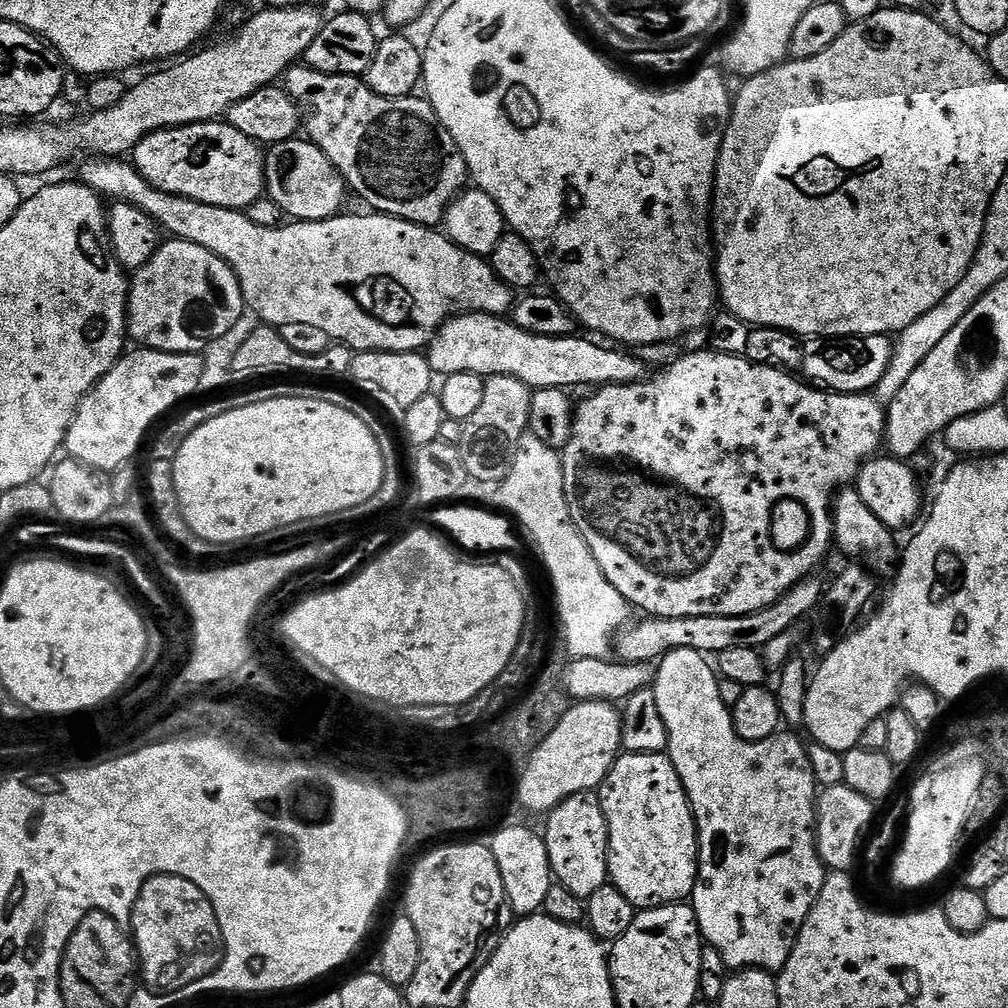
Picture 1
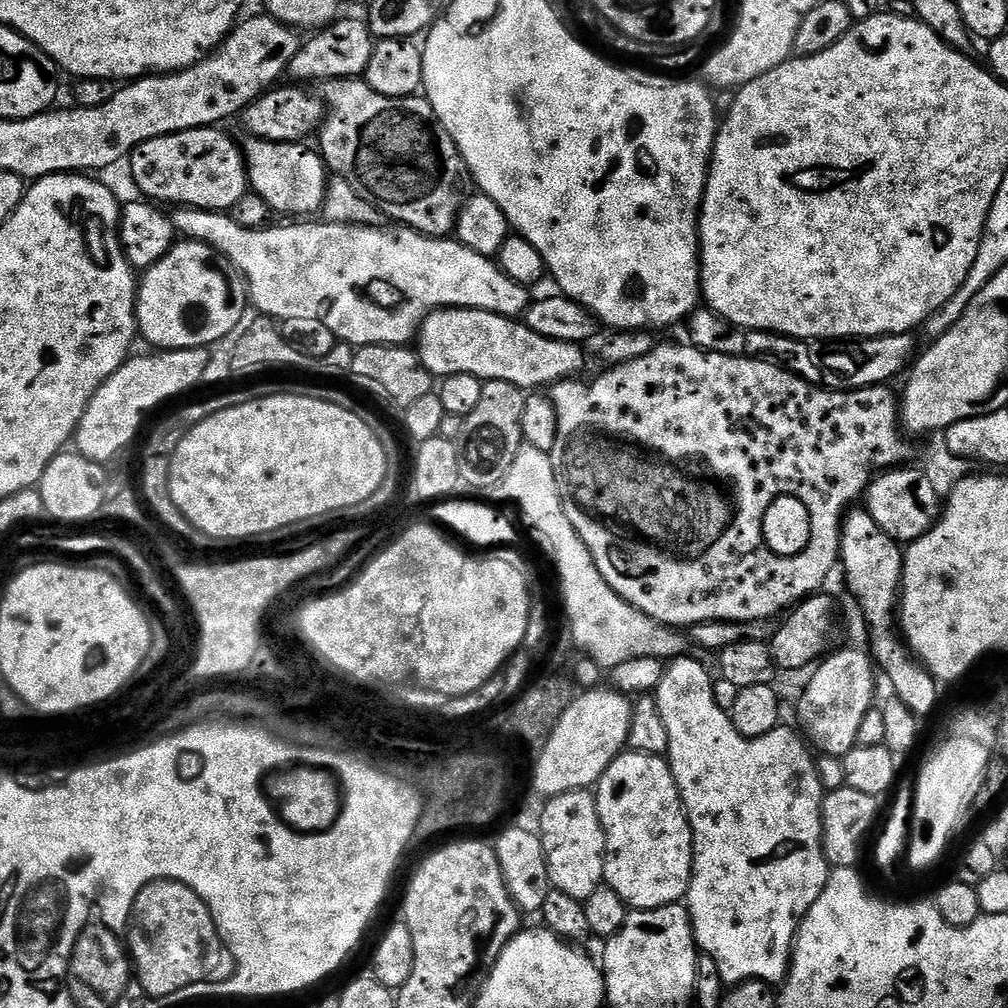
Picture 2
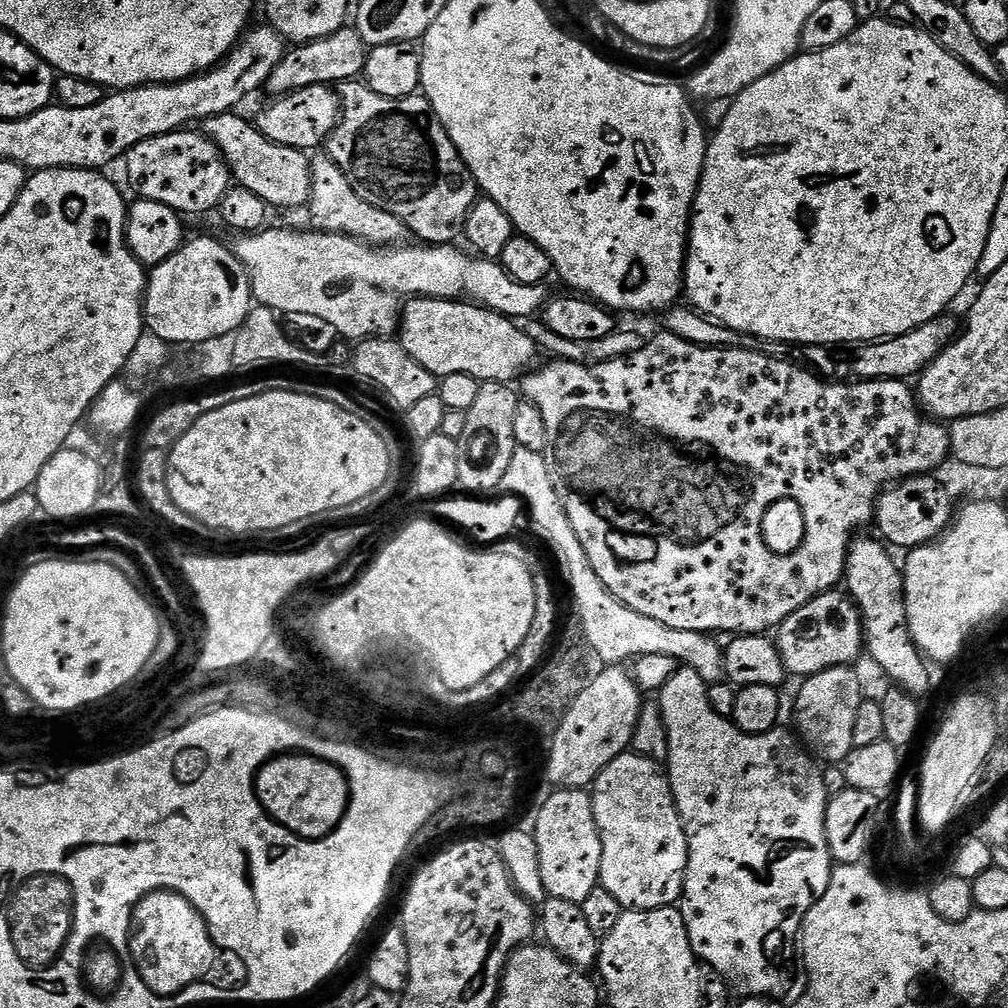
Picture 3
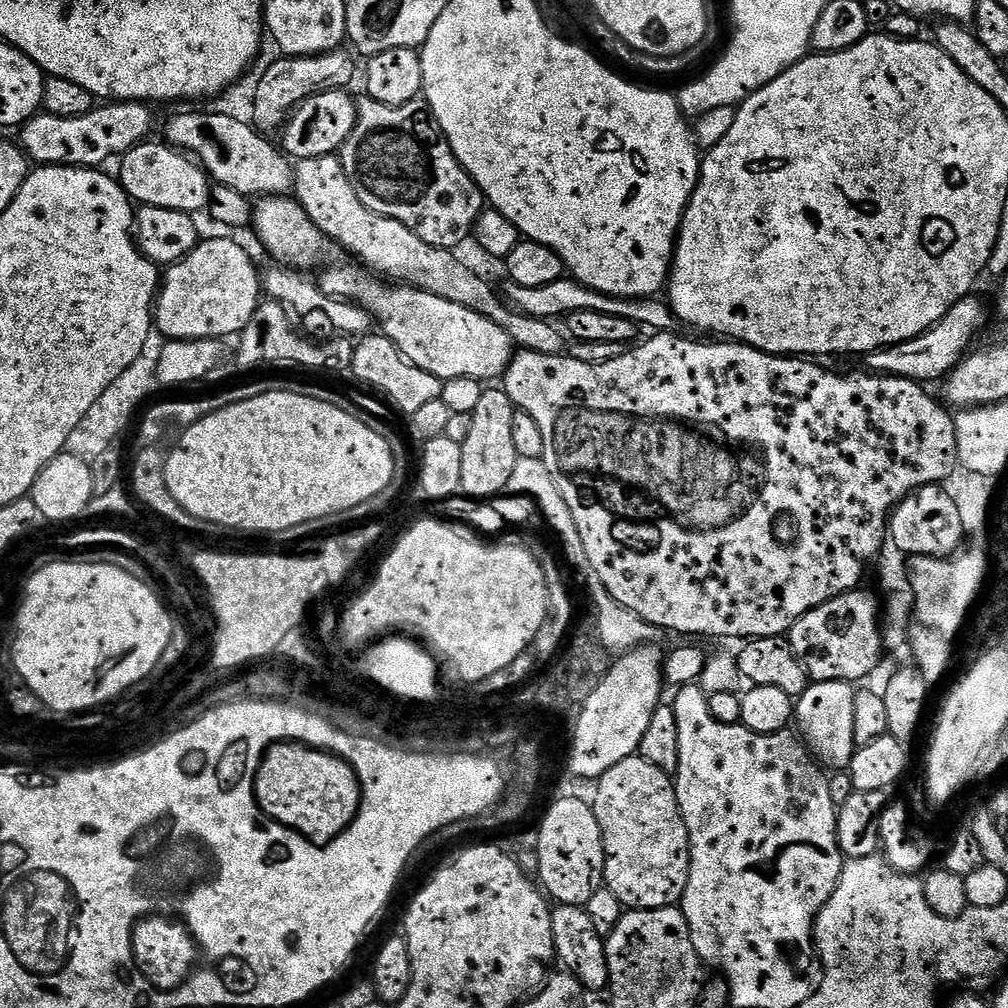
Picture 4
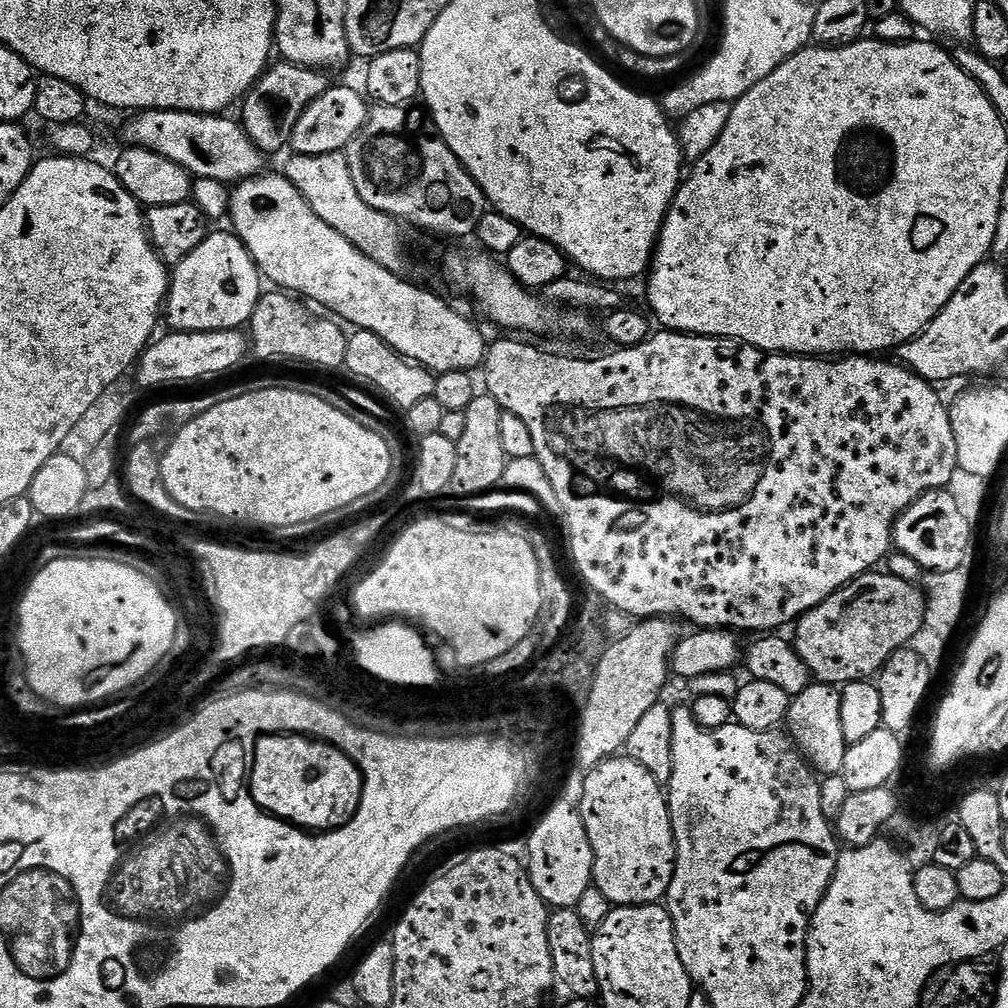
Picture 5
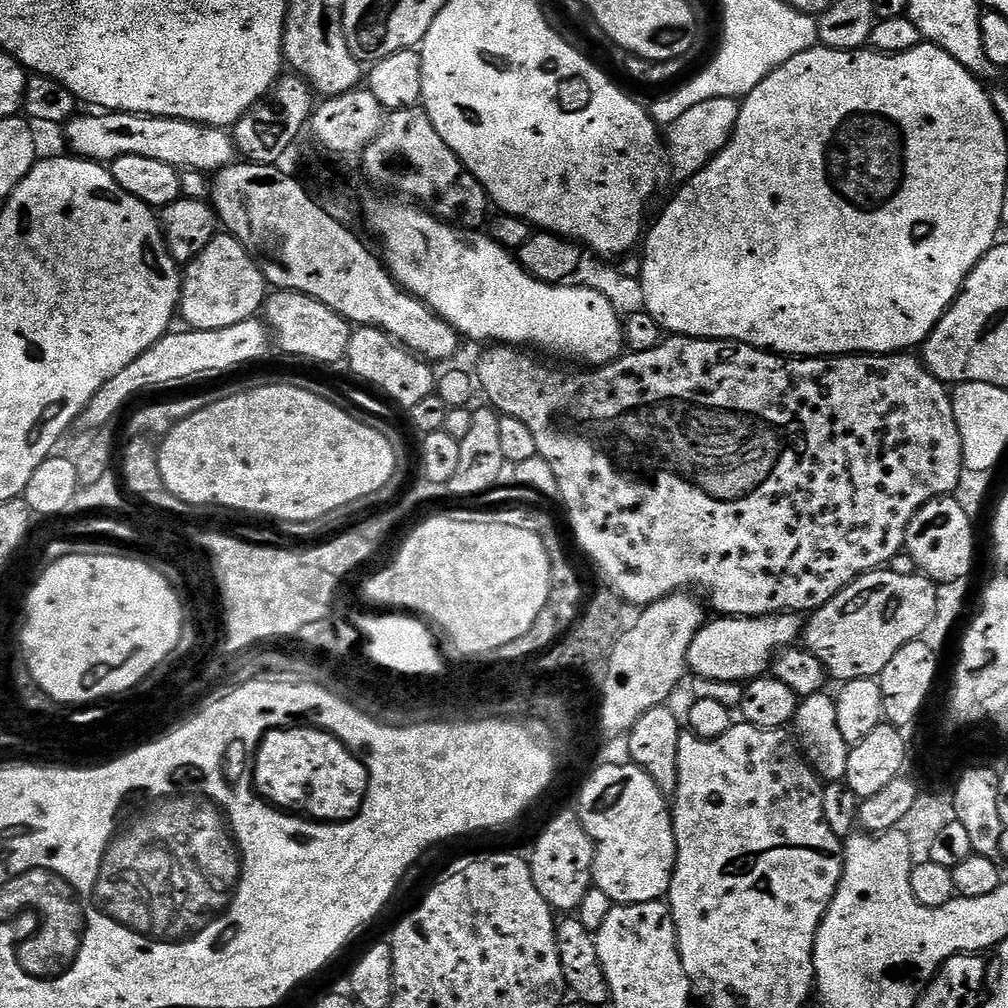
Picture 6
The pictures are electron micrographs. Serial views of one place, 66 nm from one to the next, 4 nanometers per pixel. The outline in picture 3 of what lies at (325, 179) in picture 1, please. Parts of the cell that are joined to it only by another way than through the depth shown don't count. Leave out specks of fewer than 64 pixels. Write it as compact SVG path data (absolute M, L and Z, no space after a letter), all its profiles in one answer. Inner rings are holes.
M235 111L224 112L203 121L202 132L224 156L228 171L237 185L254 190L273 209L300 208L311 198L312 160L301 149L270 142L251 119L243 120Z

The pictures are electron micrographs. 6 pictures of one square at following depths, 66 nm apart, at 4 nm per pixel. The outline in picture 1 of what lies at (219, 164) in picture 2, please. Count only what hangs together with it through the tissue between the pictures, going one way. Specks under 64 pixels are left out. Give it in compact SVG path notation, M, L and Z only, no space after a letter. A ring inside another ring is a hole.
M206 120L203 124L183 124L180 128L163 128L151 132L146 138L137 142L130 153L131 163L154 186L163 192L175 196L185 196L198 202L206 202L210 206L247 210L254 202L265 195L264 162L266 152L255 140L246 138L242 130L234 130L227 122Z

